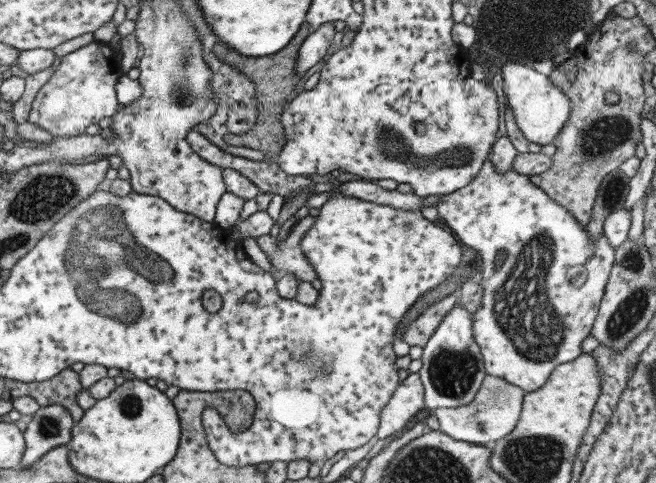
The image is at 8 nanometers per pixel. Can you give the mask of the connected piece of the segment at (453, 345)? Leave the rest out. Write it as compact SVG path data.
M457 304L442 319L439 328L430 337L423 348L422 367L417 372L423 384L426 408L456 408L470 404L476 392L482 386L486 369L480 345L476 343L473 330L472 313Z

